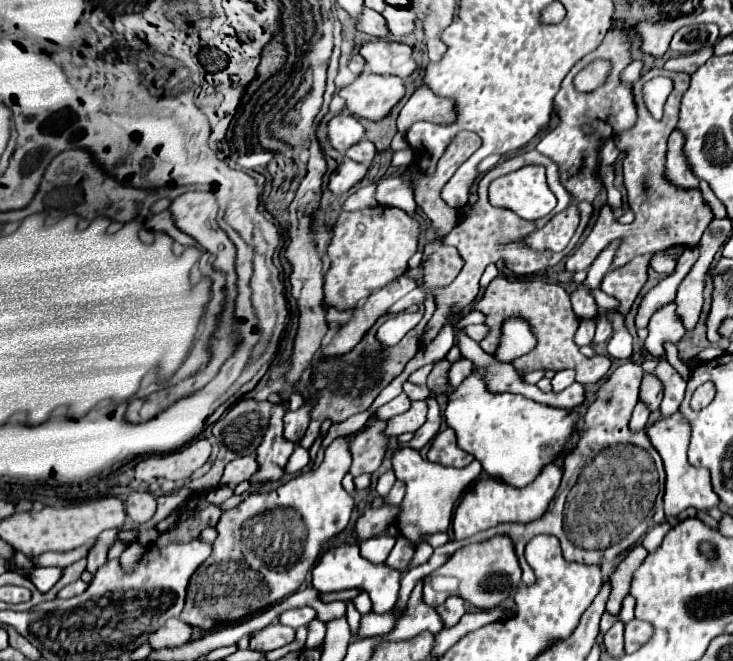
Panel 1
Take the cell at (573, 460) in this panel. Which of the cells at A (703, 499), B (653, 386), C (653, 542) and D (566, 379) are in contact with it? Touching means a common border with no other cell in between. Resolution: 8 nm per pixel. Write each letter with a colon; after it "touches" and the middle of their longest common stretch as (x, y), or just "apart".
A: touches (663, 466)
B: touches (639, 387)
C: touches (644, 534)
D: apart

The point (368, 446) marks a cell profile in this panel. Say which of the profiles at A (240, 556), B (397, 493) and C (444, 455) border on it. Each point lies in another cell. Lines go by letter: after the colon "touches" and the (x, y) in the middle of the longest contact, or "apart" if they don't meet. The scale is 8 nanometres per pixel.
A: touches (350, 454)
B: apart
C: apart

